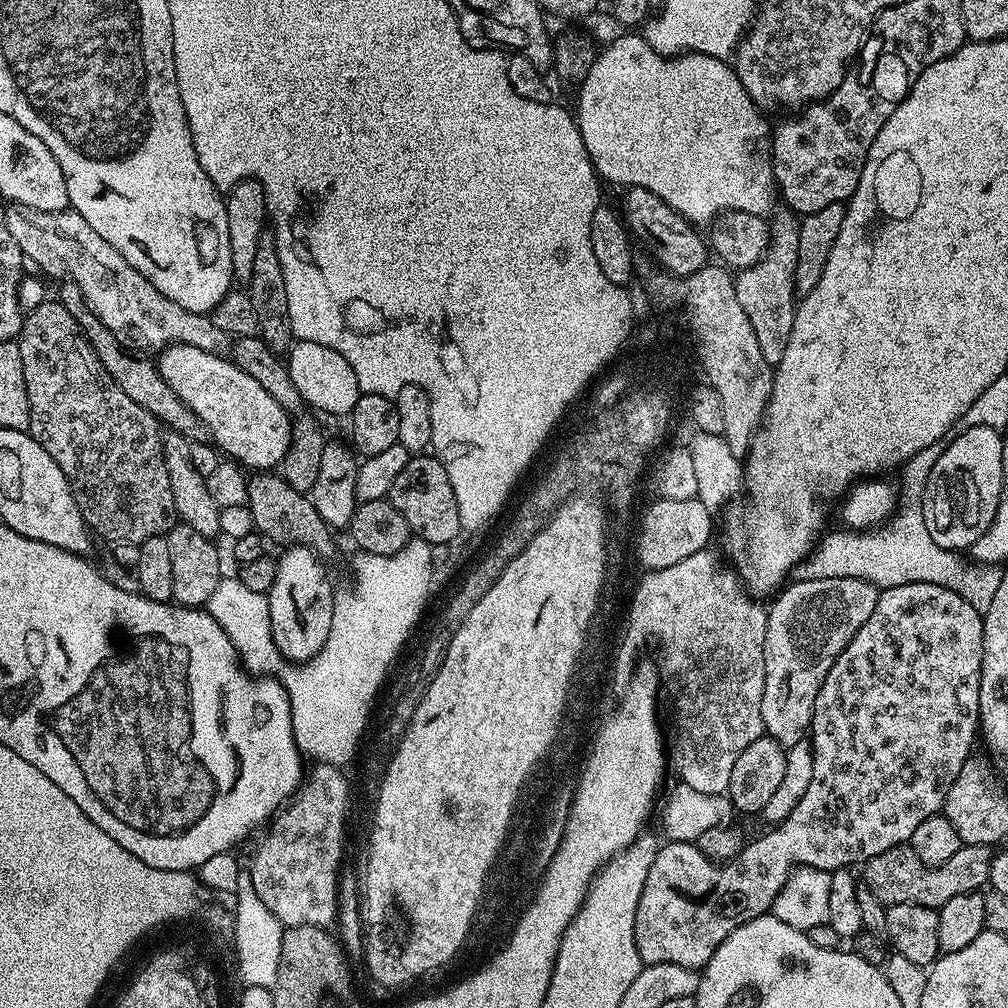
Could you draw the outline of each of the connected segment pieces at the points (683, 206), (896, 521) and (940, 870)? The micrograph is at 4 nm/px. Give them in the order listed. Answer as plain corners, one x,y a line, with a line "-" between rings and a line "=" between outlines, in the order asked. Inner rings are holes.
643,35
619,36
595,53
589,72
579,81
580,105
574,108
582,142
592,159
597,177
628,188
649,188
664,198
666,206
682,213
694,226
711,225
724,213
734,211
767,217
774,208
774,184
768,177
772,170
770,128
760,117
763,116
761,109
753,106
752,99
738,83
735,67
727,59
701,52
685,52
671,58
659,56
649,49
-
732,108
749,108
748,124
728,124
728,120
736,116
-
684,116
688,116
688,132
696,140
684,144
683,138
676,136
672,145
664,144
660,137
664,132
664,123
672,119
680,124
=
945,441
934,442
934,446
926,446
926,450
918,450
899,469
900,484
898,492
898,504
890,522
875,530
839,530
829,531
819,537
814,551
803,562
796,565
794,576
797,580
817,580
818,578
862,578
866,582
876,585
877,589
893,588
894,586
906,586
910,582
930,582
941,584
966,598
974,606
974,610
985,613
990,610
990,602
994,602
994,594
998,590
1001,569
996,566
977,566
975,563
964,564
963,555
957,554
951,548
938,546
934,538
930,538
930,530
926,526
924,517
924,491
926,482
930,478
930,470
934,470
934,462
942,454
=
899,844
863,865
863,887
870,890
878,902
885,906
890,904
909,904
910,906
926,906
939,909
950,898
958,898
958,894
970,894
981,891
988,883
986,875
986,856
984,852
989,845
963,845
958,854
954,854
942,862
942,866
926,866
918,854
908,844

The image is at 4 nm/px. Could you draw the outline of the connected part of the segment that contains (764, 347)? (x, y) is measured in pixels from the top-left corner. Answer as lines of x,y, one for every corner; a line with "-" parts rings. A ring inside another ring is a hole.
791,210
773,211
770,216
771,236
764,255
768,258
768,268
741,268
735,273
736,293
750,326
754,326
754,335
758,338
758,347
762,358
769,366
782,362
786,342
790,342
790,330
794,326
794,314
798,303
796,290
796,263
798,262
798,234
801,217

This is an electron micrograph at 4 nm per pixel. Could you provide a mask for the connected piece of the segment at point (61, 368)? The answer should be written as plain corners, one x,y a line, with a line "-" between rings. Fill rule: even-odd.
52,298
45,299
44,303
31,309
24,317
24,325
20,327
18,343
22,350
22,369
25,374
26,393
29,395
30,422
27,431
36,439
38,446
42,446
42,450
46,450
46,454
50,454
50,458
54,458
54,462
58,462
58,470
62,470
62,474
66,474
68,485
74,494
74,502
78,502
78,510
82,514
82,518
99,539
101,536
102,539
109,540
108,544
112,546
120,543
140,545
142,542
146,542
146,538
167,536
168,531
178,522
178,517
174,506
174,494
170,494
170,474
166,470
166,462
164,461
162,425
150,413
142,410
142,406
138,406
138,402
134,402
134,398
128,397
122,390
122,386
118,386
118,382
114,382
114,378
110,378
110,374
106,374
106,366
102,366
98,354
94,354
94,350
88,339
84,337
81,328
73,327
71,329
72,336
68,332
63,332
63,328
67,324
72,326
75,323
74,314
58,310
57,301
-
131,516
136,520
145,516
148,521
145,522
144,528
128,528
127,520

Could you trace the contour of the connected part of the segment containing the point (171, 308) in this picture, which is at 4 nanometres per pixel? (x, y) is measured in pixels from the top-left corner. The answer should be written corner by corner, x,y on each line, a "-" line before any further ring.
15,202
9,203
7,207
8,209
3,213
6,226
9,227
14,242
18,242
24,257
31,263
33,260
45,272
43,273
45,277
60,276
61,281
73,280
78,290
82,290
82,298
86,298
86,306
90,306
90,310
98,314
102,326
113,332
125,348
140,354
152,354
152,351
155,353
157,350
163,350
170,344
181,344
198,346
198,350
206,350
215,356
229,355
234,343
233,337
228,336
226,330
218,330
218,326
214,326
211,315
186,310
178,306
178,302
159,292
145,276
134,270
134,266
130,266
130,262
126,262
126,258
122,258
122,254
118,254
118,250
114,250
114,246
110,246
110,242
106,242
106,238
99,236
90,227
90,222
86,222
82,214
71,210
47,212

